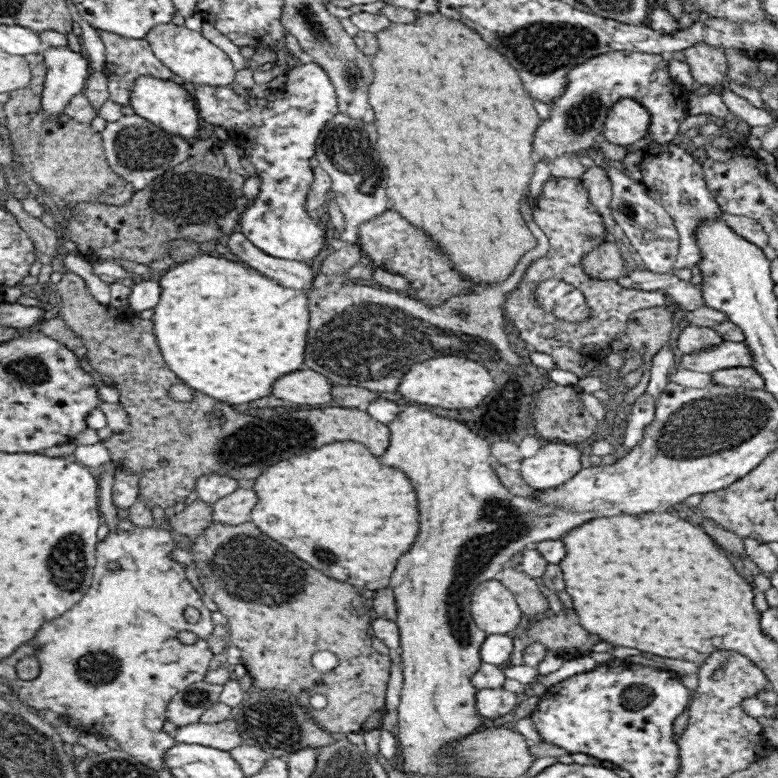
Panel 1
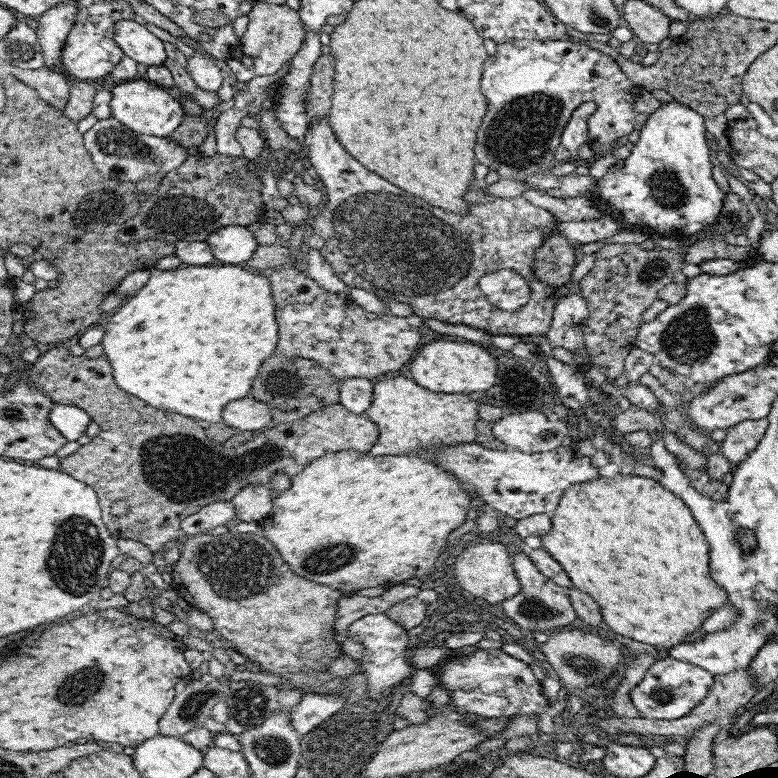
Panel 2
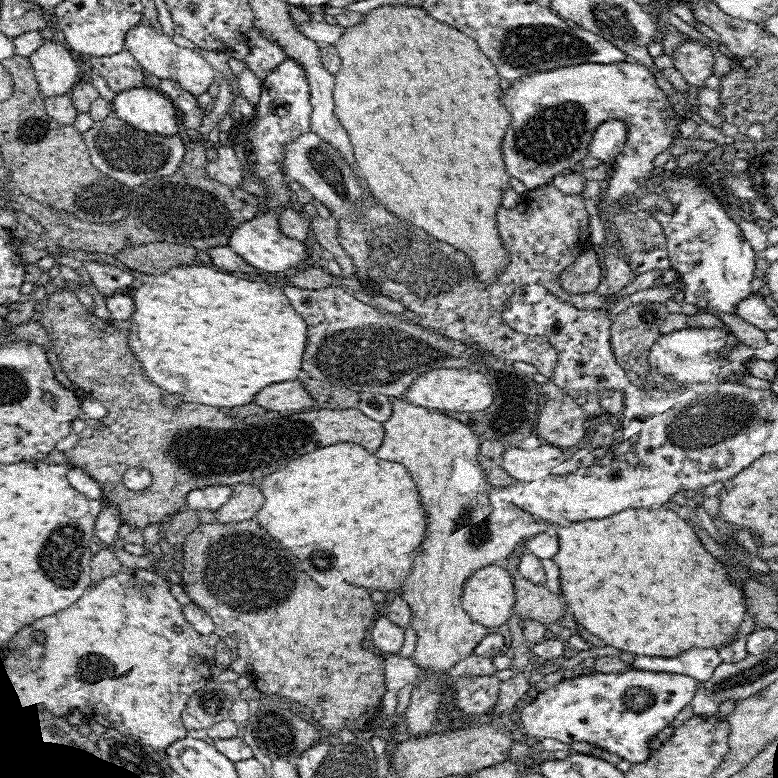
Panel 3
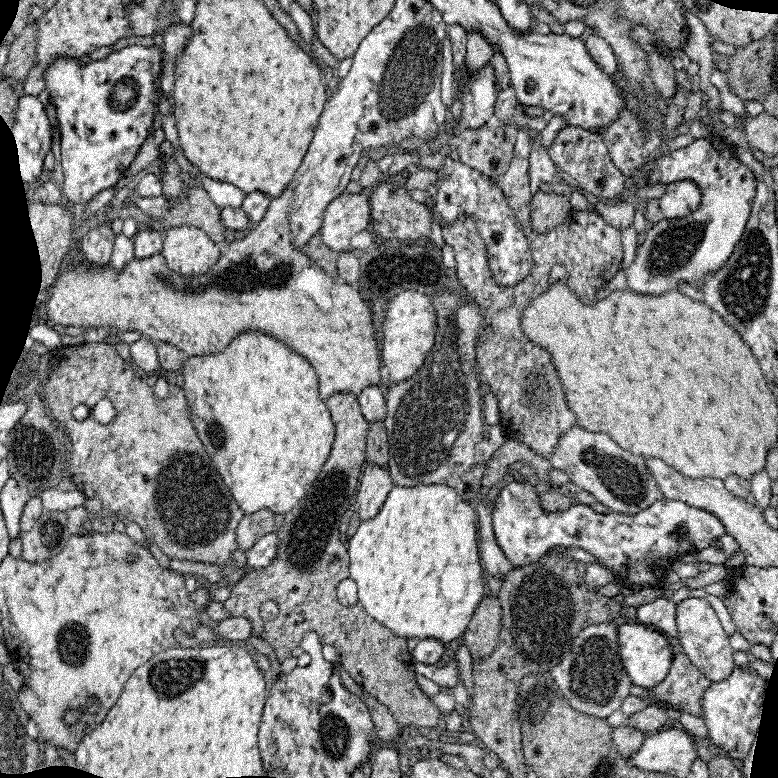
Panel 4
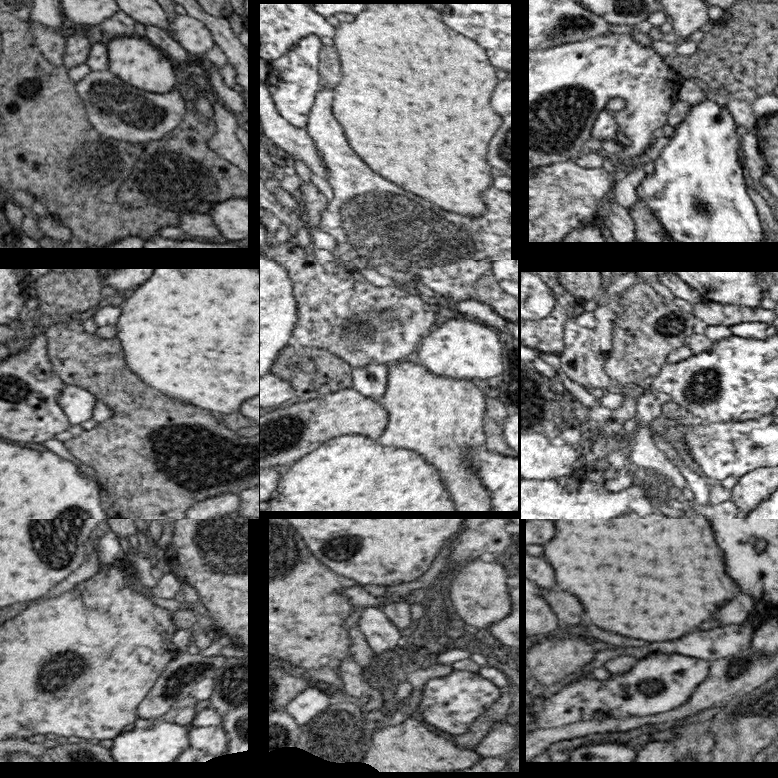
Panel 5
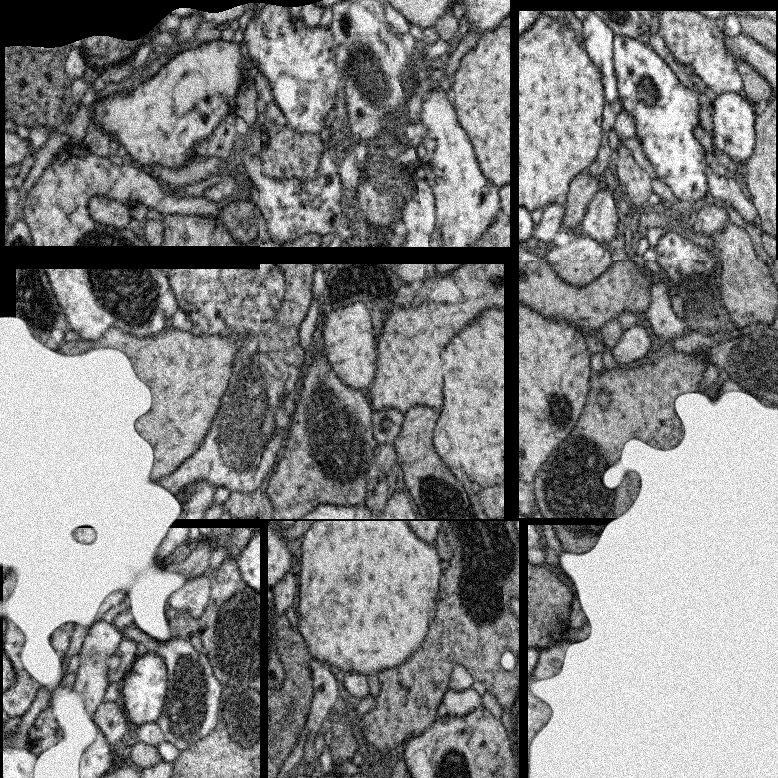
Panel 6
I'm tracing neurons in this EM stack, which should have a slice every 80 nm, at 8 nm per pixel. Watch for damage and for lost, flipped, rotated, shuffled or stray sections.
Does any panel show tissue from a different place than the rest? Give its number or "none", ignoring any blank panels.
none

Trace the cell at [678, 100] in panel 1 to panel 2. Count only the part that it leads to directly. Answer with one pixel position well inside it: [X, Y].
[530, 89]

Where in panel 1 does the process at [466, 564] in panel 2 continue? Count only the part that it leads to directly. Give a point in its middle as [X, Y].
[495, 611]

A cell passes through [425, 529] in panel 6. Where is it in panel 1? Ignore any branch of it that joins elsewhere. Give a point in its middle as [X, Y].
[303, 387]

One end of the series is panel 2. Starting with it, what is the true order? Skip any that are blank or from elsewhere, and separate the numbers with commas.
2, 5, 6, 3, 4, 1

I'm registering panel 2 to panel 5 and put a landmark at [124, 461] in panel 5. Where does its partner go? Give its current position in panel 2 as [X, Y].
[124, 475]

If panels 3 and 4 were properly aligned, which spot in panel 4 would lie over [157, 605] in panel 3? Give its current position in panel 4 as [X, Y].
[146, 586]

